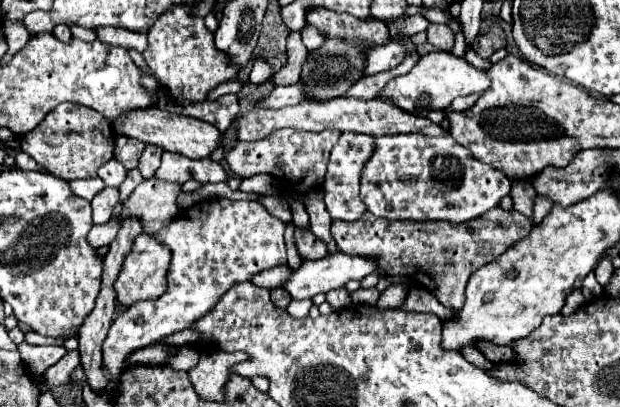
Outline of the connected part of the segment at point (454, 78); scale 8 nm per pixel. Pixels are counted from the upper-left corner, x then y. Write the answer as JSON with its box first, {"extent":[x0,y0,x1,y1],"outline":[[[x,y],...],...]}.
{"extent":[380,50,490,116],"outline":[[[434,50],[424,54],[408,74],[390,80],[386,88],[380,92],[380,96],[410,114],[426,116],[430,110],[446,110],[456,96],[484,94],[488,86],[490,86],[488,70],[474,68],[464,58],[458,58],[452,52]]]}

